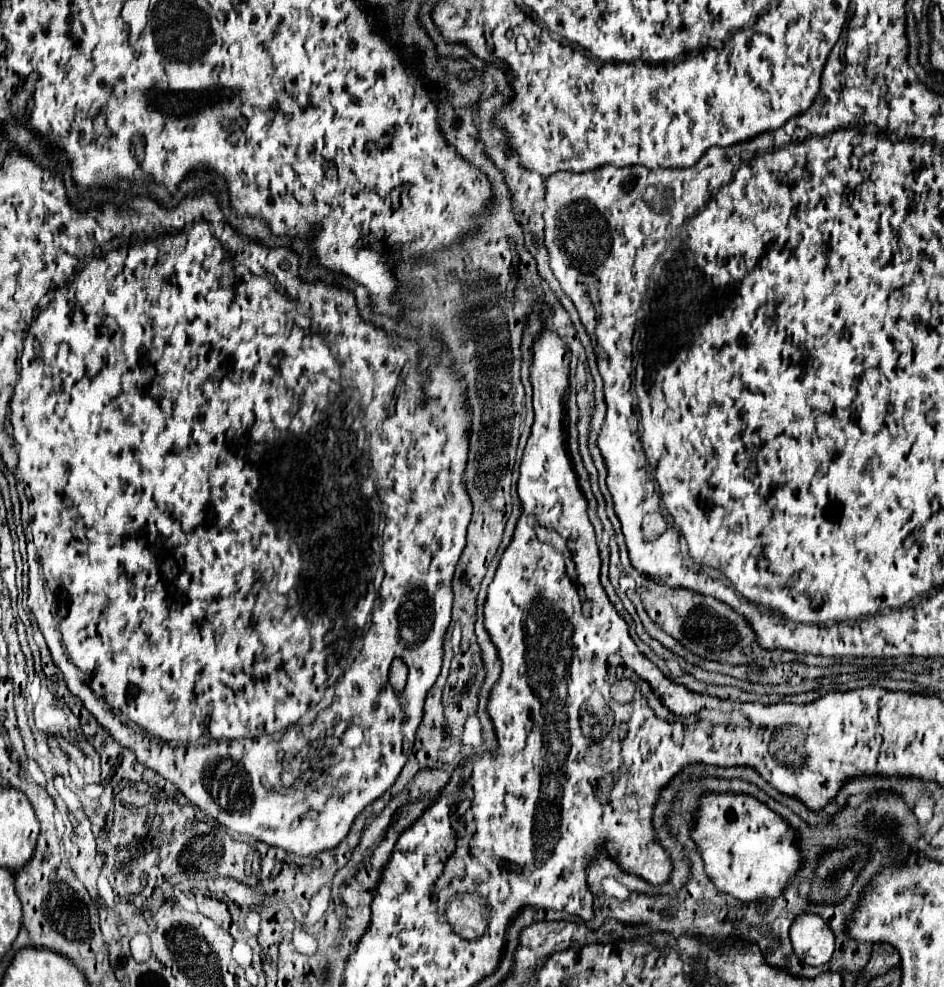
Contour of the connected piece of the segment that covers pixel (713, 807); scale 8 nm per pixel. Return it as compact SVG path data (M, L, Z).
M709 793L701 801L697 825L691 831L691 839L701 847L705 859L705 871L719 891L733 895L735 899L763 901L765 897L777 897L785 883L795 875L799 867L797 833L771 811L765 803L751 795L737 793Z

